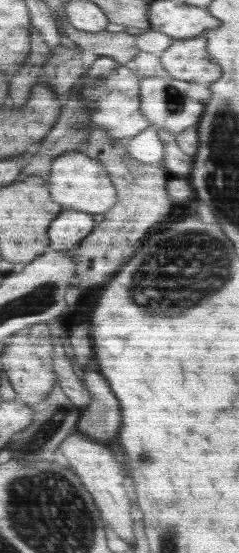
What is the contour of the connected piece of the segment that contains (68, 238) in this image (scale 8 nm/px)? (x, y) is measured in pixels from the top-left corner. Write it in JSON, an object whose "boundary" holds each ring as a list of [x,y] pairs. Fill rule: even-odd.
{"boundary":[[[62,210],[48,227],[50,251],[66,253],[76,248],[95,227],[93,215],[78,210]]]}

